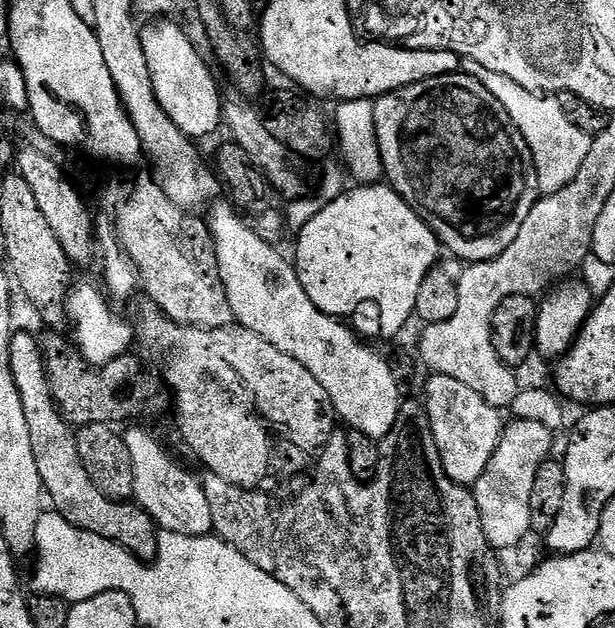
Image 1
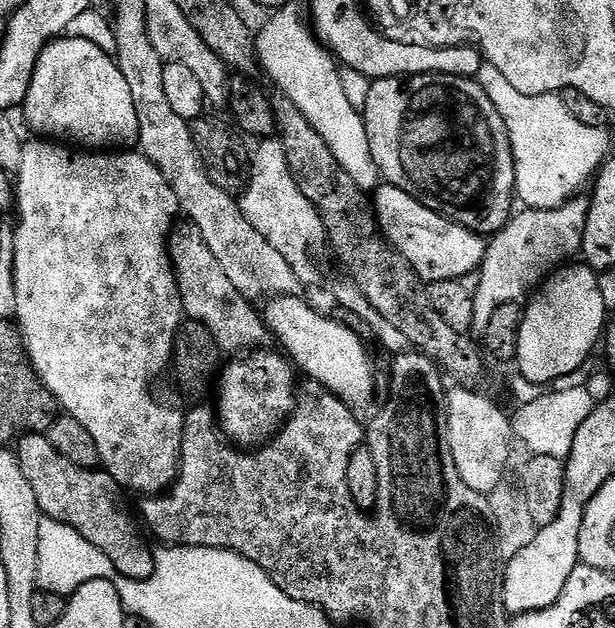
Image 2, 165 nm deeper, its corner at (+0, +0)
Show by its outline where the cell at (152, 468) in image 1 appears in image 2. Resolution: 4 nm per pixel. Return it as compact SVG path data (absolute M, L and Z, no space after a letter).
M40 142L44 144L32 144L29 143L24 149L22 156L22 166L20 171L14 180L14 196L18 201L18 208L20 204L20 222L15 225L16 229L16 241L14 242L14 268L13 278L16 283L17 290L17 310L14 317L15 323L18 325L23 337L24 346L28 349L28 361L32 364L32 369L36 371L36 377L44 383L50 390L53 397L55 397L57 405L67 415L78 418L78 422L82 422L82 426L86 426L86 430L90 430L90 435L94 438L94 442L98 446L98 454L100 455L100 463L103 471L106 471L113 476L121 488L132 492L144 492L140 494L159 494L172 487L176 477L180 471L180 451L182 450L182 430L184 429L184 412L181 409L167 408L164 404L159 404L156 401L156 396L151 392L152 383L159 378L164 372L164 367L171 365L174 360L174 353L176 351L176 338L177 335L185 323L186 317L184 315L184 303L180 297L180 287L176 281L176 269L172 266L172 254L170 251L170 237L177 227L178 219L181 215L180 203L178 198L174 194L174 190L170 186L170 182L166 180L162 174L162 170L158 168L156 163L140 150L77 150L72 146L65 146L60 142Z

